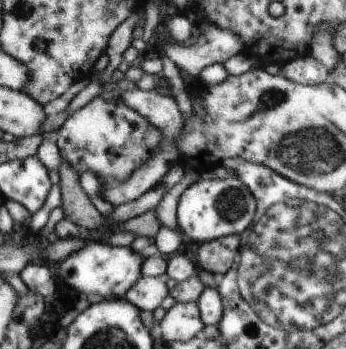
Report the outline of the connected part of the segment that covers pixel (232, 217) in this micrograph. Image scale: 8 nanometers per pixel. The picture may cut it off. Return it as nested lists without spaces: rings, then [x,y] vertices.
[[[239,178],[199,179],[179,197],[178,227],[190,242],[204,244],[221,237],[241,234],[254,219],[257,203],[254,195]]]

